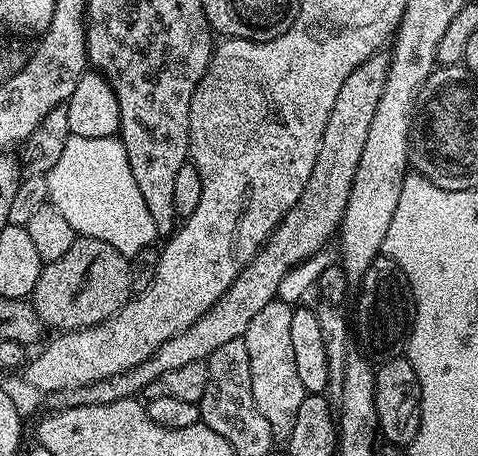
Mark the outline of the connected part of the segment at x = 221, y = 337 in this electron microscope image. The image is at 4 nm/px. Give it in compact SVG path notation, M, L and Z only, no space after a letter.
M382 50L376 52L367 62L363 62L343 82L339 94L335 98L335 106L331 106L331 118L327 118L327 126L323 130L323 142L319 142L319 154L315 158L315 166L311 170L311 178L307 178L307 186L303 186L303 194L291 206L291 210L285 212L277 225L273 228L273 233L265 239L260 250L253 256L253 261L240 272L231 282L231 286L205 311L204 314L193 323L190 328L183 330L163 346L159 346L157 353L151 358L147 358L139 366L135 366L130 372L115 374L109 380L100 380L94 384L85 384L82 388L67 388L64 392L54 392L48 397L49 408L60 410L62 408L78 408L84 404L106 404L107 402L119 402L136 397L144 393L145 388L158 380L163 374L171 370L179 370L182 366L187 366L190 362L206 361L209 356L218 350L219 346L226 345L232 339L244 337L247 326L251 326L251 318L267 306L267 302L278 299L280 290L286 283L285 275L292 268L298 268L305 260L318 255L322 251L321 247L333 235L338 233L341 226L341 219L347 210L347 198L351 194L351 186L355 178L355 170L359 166L359 158L363 158L363 145L367 143L367 129L371 126L371 118L375 116L375 106L379 106L379 98L383 94L383 82L387 82L387 70L389 69L389 52Z

